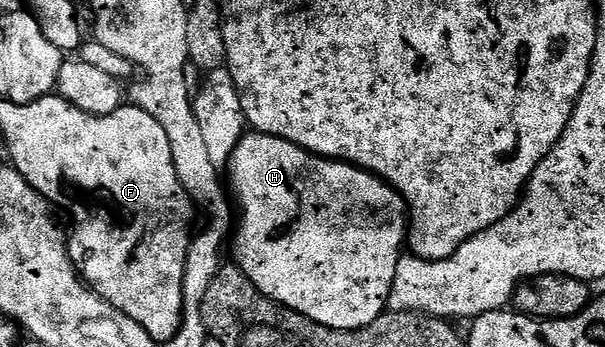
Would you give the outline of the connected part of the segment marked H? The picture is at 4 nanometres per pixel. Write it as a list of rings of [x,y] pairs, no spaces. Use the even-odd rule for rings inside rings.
[[[251,133],[245,134],[240,140],[240,144],[237,145],[235,150],[230,155],[232,160],[232,183],[236,186],[236,195],[240,198],[240,207],[238,211],[238,227],[240,223],[240,232],[236,235],[236,247],[234,247],[235,256],[243,256],[244,259],[241,261],[244,267],[248,267],[248,272],[252,275],[252,279],[256,279],[260,282],[260,287],[264,287],[264,291],[272,291],[272,295],[276,295],[276,299],[281,299],[284,307],[296,311],[298,314],[302,314],[308,320],[314,323],[321,323],[324,326],[328,326],[330,329],[338,329],[339,331],[357,331],[362,329],[366,325],[370,325],[374,321],[378,321],[380,315],[385,314],[389,310],[388,298],[392,293],[392,287],[396,283],[396,274],[398,273],[398,265],[400,264],[402,256],[406,251],[406,240],[410,235],[410,227],[408,231],[408,207],[409,204],[406,202],[404,195],[400,193],[387,179],[381,177],[379,174],[373,173],[370,170],[365,170],[361,166],[357,166],[355,163],[347,161],[341,161],[339,159],[326,159],[322,155],[316,155],[308,151],[305,147],[300,147],[297,143],[292,143],[289,139],[283,139],[277,135],[269,135],[267,133]]]

